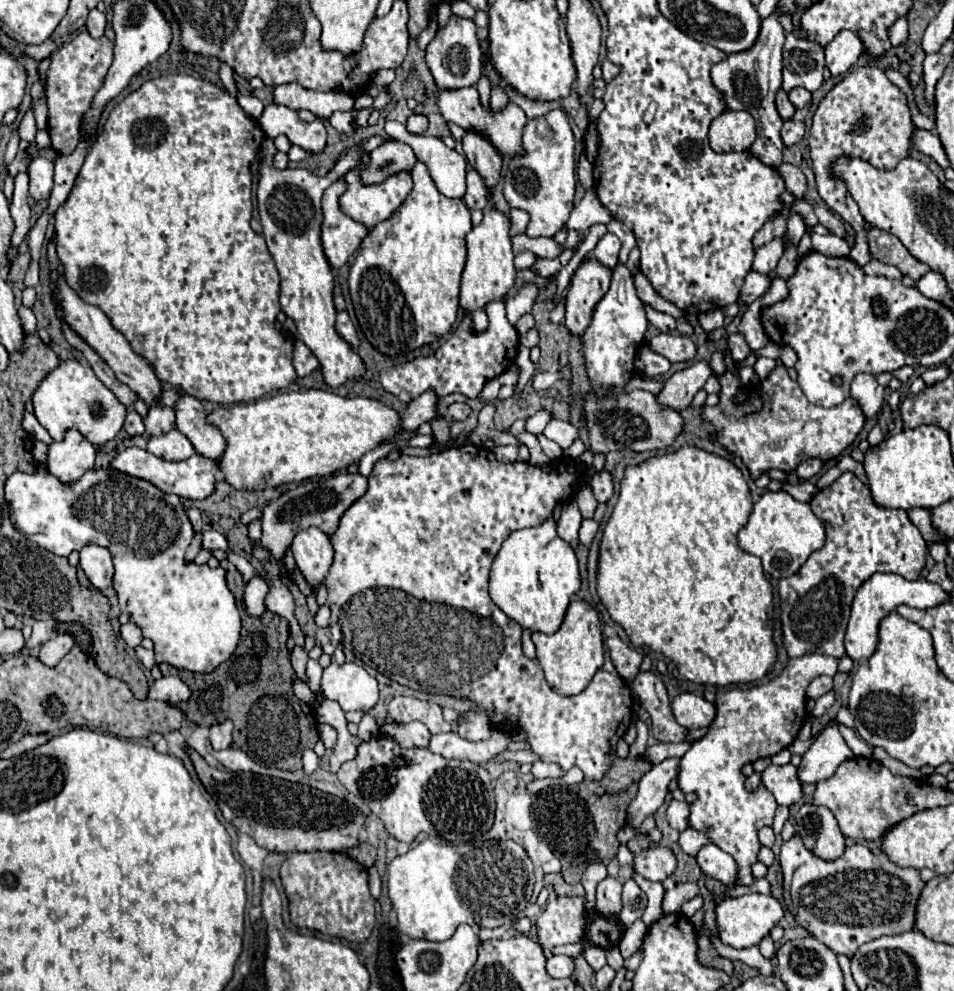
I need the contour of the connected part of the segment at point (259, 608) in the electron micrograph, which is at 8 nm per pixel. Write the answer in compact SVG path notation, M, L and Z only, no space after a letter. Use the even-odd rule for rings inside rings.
M256 576L256 578L252 578L252 580L246 584L244 602L246 602L248 614L252 614L252 616L262 616L262 612L266 610L266 606L264 606L266 594L268 594L268 582L266 582L262 576Z

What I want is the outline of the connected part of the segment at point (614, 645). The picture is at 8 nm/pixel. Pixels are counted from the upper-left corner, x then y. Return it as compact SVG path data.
M618 636L608 638L606 646L608 646L612 664L614 664L616 672L620 674L620 678L626 680L626 682L632 682L638 674L638 668L640 668L640 662L642 662L642 652L626 646Z

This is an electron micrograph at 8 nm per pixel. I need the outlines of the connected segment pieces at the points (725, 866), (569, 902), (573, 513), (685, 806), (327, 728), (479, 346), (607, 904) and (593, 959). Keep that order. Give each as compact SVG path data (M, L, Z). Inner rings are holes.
M716 844L700 848L696 860L706 876L718 880L720 884L726 884L726 888L736 886L738 864L734 864L734 858L728 852L722 852L722 848L718 848Z
M558 896L546 904L536 920L538 940L542 948L578 942L584 936L584 898Z
M574 500L566 502L564 508L562 508L562 518L558 522L558 536L562 540L566 540L572 548L578 546L578 528L580 528L580 522L582 522L582 516L580 516L580 510L576 506Z
M672 800L666 811L668 824L679 832L686 830L688 828L688 820L686 820L688 814L690 814L690 804L688 802Z
M320 724L318 730L320 730L320 738L326 744L326 748L336 746L336 730L330 724Z
M502 300L490 302L486 306L486 314L488 314L490 324L488 324L486 332L482 332L482 334L476 334L472 330L470 316L464 316L460 326L452 332L452 336L438 348L438 358L436 356L416 358L412 362L402 364L402 366L382 370L380 382L382 382L384 390L394 394L402 402L412 402L414 398L418 398L428 388L434 388L440 398L448 396L452 392L462 392L468 398L478 398L484 384L488 380L500 376L506 370L506 366L512 362L514 348L518 342L518 332L508 322Z
M604 878L596 888L596 910L602 912L604 916L620 912L622 910L620 890L622 884L616 878Z
M590 947L585 950L584 955L594 971L600 970L607 964L605 951L599 947Z

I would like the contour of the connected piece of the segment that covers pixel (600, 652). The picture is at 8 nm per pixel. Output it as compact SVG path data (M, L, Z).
M584 600L570 602L566 618L558 632L550 636L542 632L532 632L532 642L536 646L536 658L546 674L550 688L562 696L580 694L590 684L594 672L604 664L604 642L602 642L600 620L596 610Z

